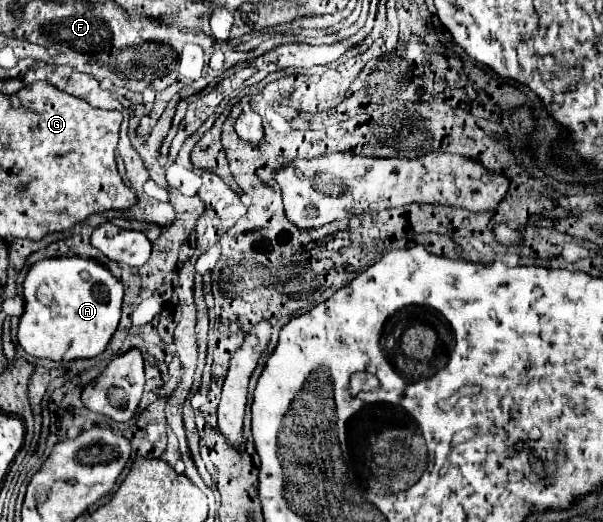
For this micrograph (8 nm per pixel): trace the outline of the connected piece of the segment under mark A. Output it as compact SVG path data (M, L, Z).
M55 257L55 259L43 259L29 269L23 283L23 299L25 299L25 311L19 319L19 329L17 329L17 341L23 347L23 351L37 359L73 361L73 359L97 357L105 351L109 339L113 337L119 325L123 285L111 275L109 269L97 265L93 259Z

